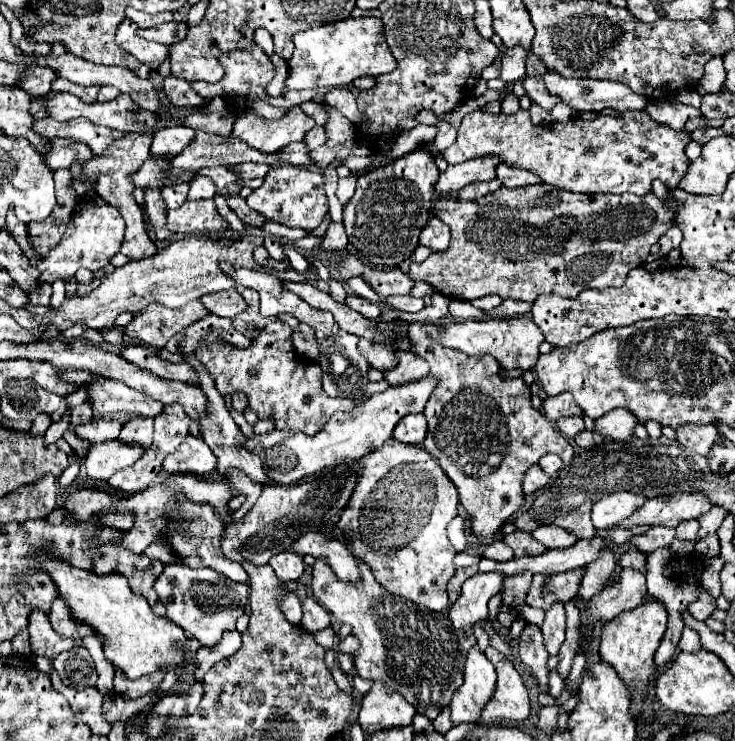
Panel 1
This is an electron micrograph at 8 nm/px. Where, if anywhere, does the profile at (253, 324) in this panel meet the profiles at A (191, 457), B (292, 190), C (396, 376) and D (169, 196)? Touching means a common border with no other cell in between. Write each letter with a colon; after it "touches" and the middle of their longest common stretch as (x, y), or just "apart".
A: apart
B: apart
C: apart
D: apart

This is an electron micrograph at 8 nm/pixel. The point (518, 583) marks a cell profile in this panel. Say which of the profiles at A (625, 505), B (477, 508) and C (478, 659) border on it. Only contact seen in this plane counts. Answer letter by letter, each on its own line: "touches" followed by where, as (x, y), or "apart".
A: apart
B: apart
C: apart

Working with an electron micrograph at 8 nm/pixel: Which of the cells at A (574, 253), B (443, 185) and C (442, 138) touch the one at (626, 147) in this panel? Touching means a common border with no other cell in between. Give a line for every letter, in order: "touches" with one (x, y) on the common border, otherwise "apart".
A: touches (569, 190)
B: touches (478, 157)
C: touches (451, 144)

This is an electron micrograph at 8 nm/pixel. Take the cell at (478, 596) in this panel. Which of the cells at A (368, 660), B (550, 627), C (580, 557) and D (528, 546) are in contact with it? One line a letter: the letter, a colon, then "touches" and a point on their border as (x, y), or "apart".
A: touches (454, 625)
B: apart
C: touches (493, 570)
D: apart

